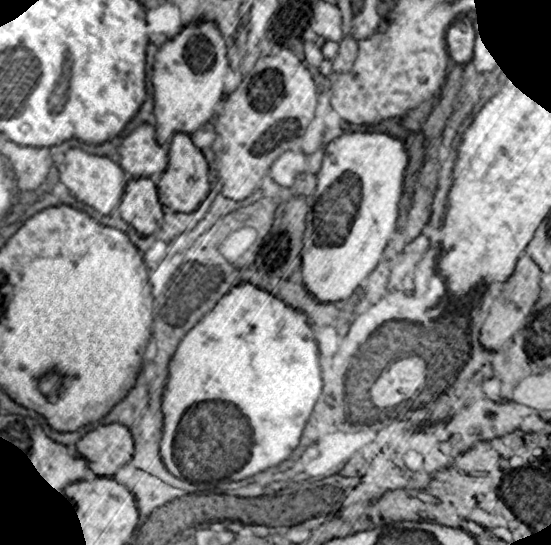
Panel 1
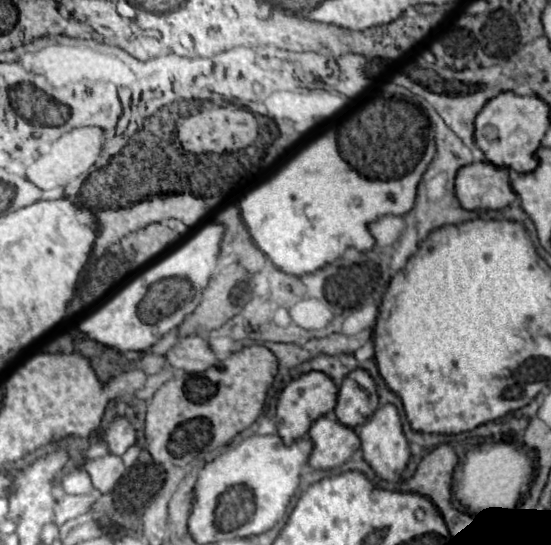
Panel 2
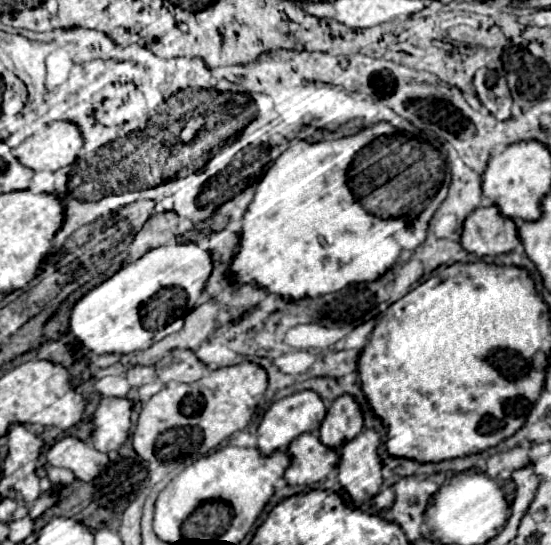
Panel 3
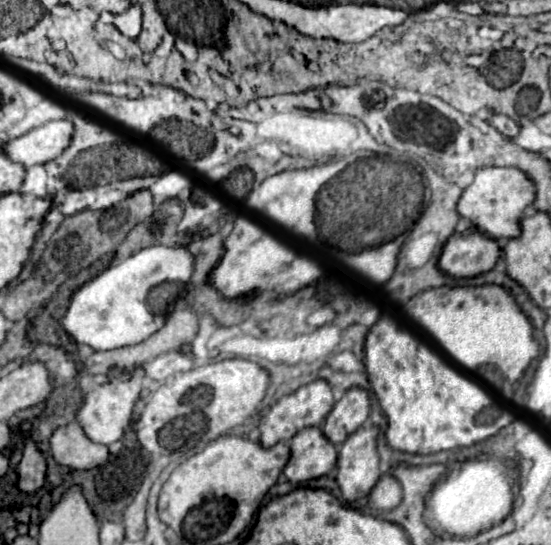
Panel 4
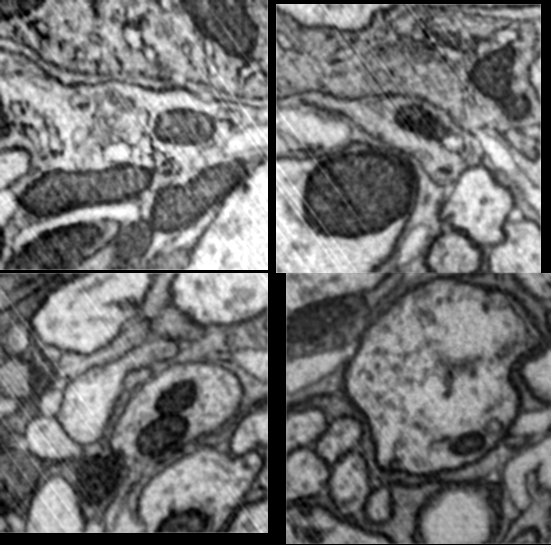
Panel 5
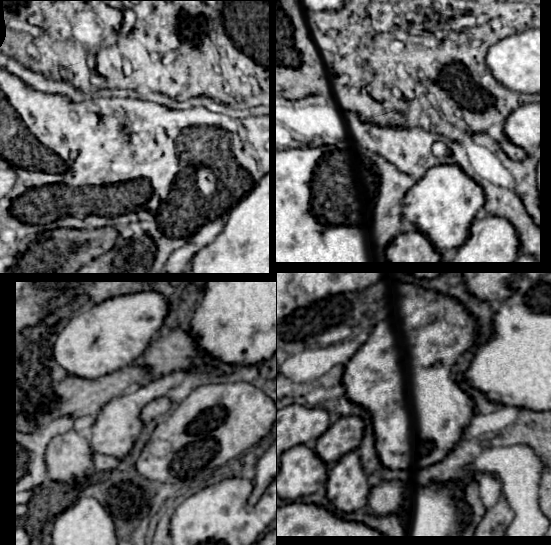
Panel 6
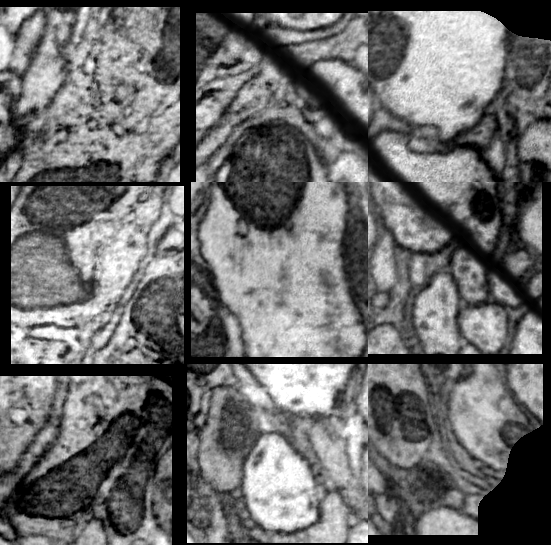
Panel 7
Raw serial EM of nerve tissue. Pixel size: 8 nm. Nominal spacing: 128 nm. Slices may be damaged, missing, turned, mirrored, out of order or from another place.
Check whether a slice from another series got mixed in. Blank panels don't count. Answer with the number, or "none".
none

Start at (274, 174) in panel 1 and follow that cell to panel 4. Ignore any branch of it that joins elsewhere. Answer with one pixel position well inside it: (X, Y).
(171, 362)

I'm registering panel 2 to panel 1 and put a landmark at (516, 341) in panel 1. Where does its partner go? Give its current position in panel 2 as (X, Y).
(98, 112)

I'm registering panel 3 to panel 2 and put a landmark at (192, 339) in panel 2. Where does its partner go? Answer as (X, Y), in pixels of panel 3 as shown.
(196, 345)

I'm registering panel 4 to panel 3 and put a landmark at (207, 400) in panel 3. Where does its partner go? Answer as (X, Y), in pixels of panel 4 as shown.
(216, 387)

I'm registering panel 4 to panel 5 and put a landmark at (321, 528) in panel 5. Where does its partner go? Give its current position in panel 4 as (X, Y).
(317, 521)

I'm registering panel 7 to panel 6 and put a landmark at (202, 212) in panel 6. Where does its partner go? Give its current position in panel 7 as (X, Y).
(206, 317)

